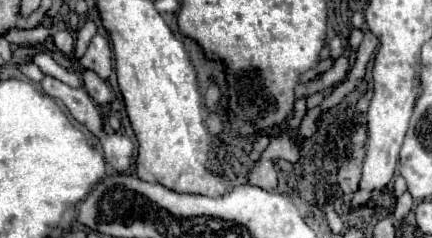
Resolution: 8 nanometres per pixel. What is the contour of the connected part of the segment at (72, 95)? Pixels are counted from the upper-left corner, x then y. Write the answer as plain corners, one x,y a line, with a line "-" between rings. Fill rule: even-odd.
44,77
42,87
50,97
60,99
68,107
72,117
88,131
90,131
90,127
104,127
94,101
90,99
90,95
84,89
72,89
54,77

